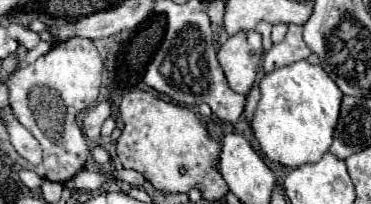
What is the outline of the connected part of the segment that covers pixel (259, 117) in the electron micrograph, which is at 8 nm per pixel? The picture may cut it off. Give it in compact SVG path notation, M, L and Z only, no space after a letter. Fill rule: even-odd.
M300 60L264 74L260 80L260 90L262 98L250 124L266 158L288 168L318 162L332 144L342 102L340 88L332 82L332 78L328 78L322 66Z

